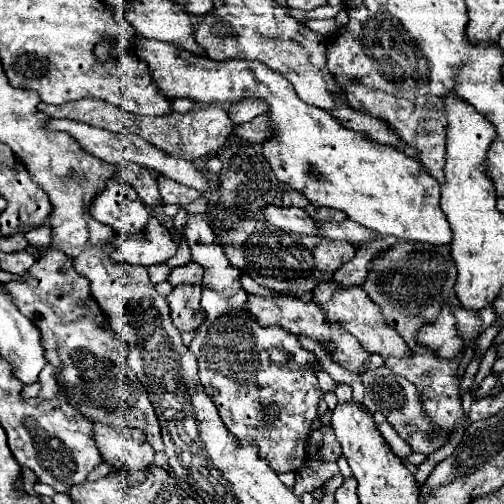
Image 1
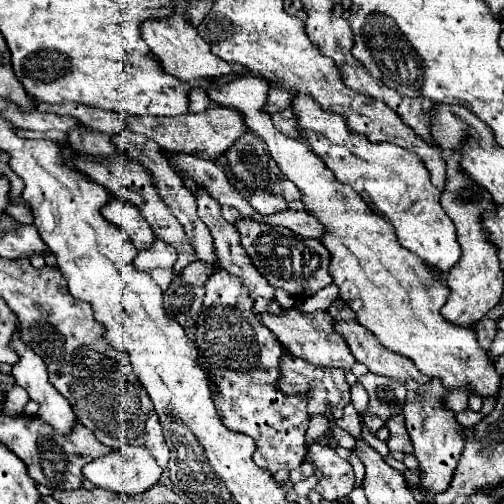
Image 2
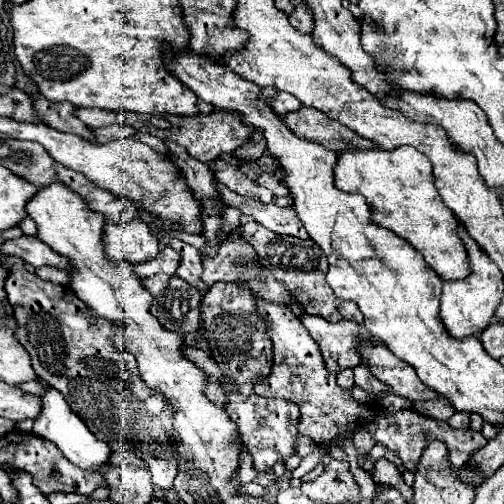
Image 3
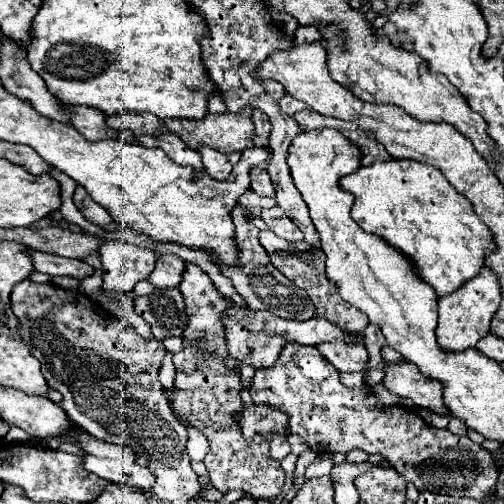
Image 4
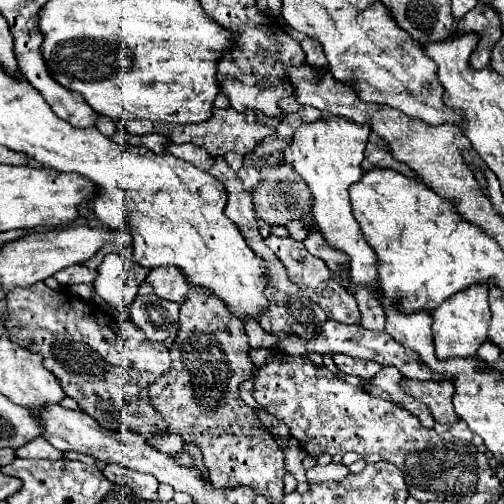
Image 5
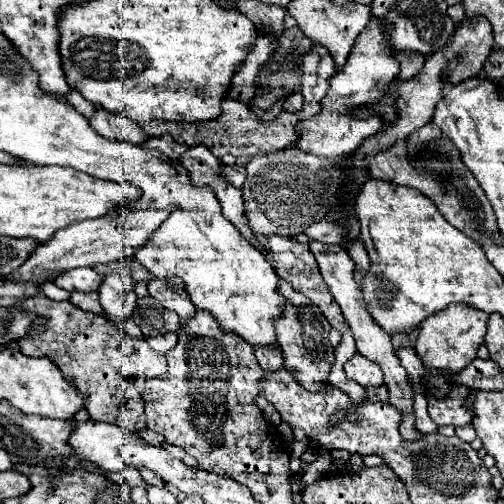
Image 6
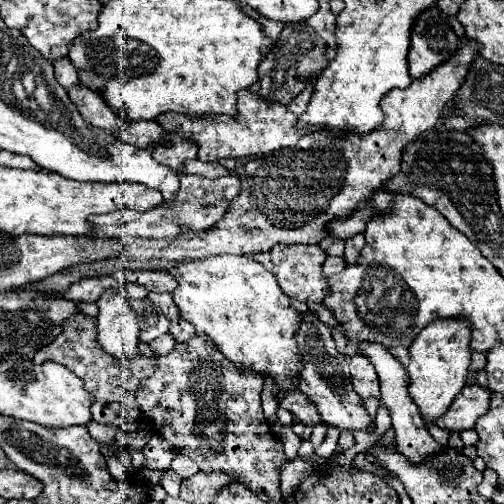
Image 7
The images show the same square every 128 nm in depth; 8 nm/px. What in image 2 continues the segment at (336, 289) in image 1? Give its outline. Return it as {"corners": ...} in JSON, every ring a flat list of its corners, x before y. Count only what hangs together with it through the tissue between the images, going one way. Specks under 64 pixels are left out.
{"corners":[[338,320,336,332,340,332,348,340,354,358,366,364,370,372,390,376,398,382,406,382,408,378,414,378,418,382,430,380,406,356,396,356,394,352,388,352,388,348,384,348,376,340,376,336,372,336,372,332,360,328,358,320]]}

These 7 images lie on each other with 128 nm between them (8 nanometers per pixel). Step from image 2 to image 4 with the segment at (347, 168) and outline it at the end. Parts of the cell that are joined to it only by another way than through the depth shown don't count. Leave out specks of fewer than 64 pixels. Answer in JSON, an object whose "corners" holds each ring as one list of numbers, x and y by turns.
{"corners":[[388,160,388,162,374,162,370,166,360,166,356,172,344,176,340,188,354,194,356,202,352,208,352,218,372,234,382,236,388,244,410,256,416,262,422,280,434,286,438,296,450,294,460,288,464,282,474,278,484,262,484,252,492,250,492,234,482,220,472,210,472,204,456,192,448,180,442,176,438,168,430,164,420,164,414,160]]}

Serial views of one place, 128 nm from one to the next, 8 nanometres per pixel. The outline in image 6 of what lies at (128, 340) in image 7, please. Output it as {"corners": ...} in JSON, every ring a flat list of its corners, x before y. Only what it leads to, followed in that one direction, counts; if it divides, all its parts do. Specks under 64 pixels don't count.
{"corners":[[120,272,104,274,98,294,100,294,100,304,112,324,124,324,132,316,136,306,136,294,132,288,134,282,128,276]]}

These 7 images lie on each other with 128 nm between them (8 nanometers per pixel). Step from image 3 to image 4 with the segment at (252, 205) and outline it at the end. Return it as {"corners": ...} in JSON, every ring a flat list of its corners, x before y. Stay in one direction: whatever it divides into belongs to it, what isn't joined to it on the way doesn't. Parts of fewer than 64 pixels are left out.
{"corners":[[280,206,262,210,262,218,264,218,264,222,268,224,268,228,270,228,276,236,286,238,286,240,290,240,290,242,300,242,300,240,302,240,300,228,298,228,290,218,284,216,284,212,282,212]]}

